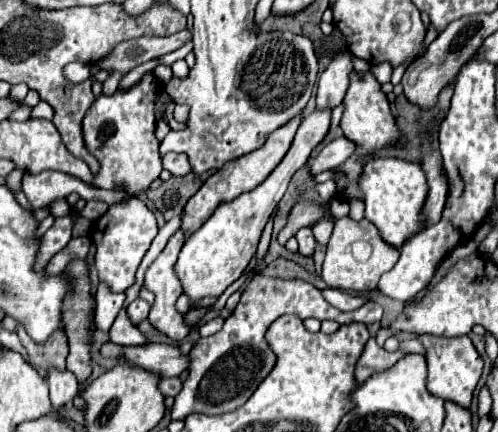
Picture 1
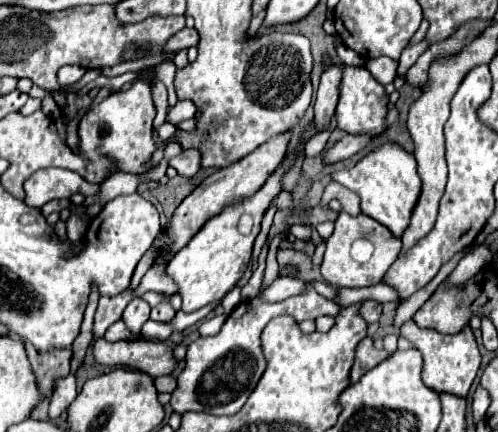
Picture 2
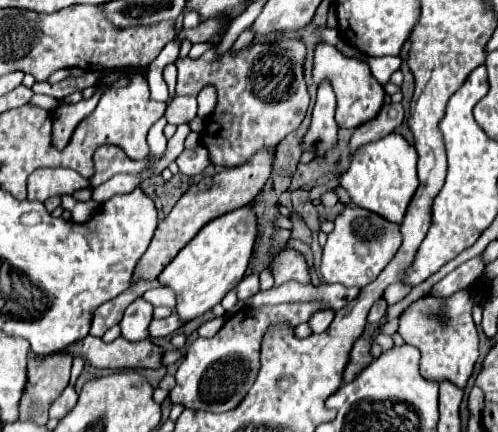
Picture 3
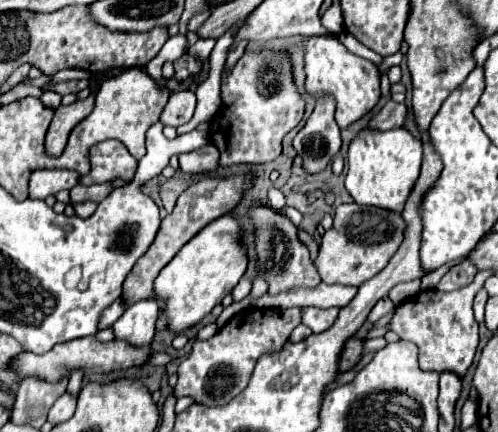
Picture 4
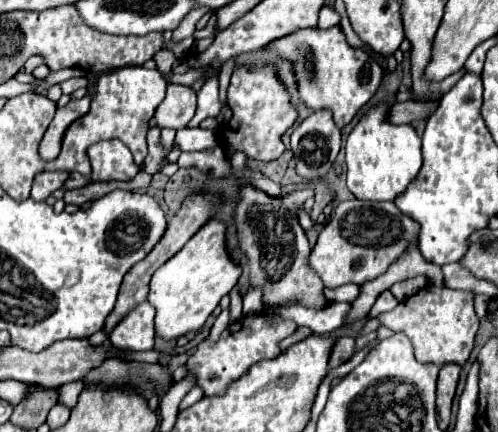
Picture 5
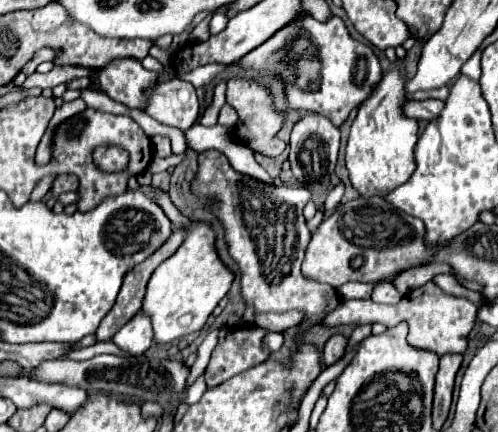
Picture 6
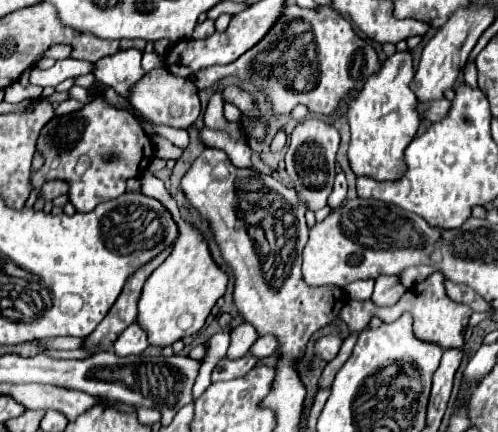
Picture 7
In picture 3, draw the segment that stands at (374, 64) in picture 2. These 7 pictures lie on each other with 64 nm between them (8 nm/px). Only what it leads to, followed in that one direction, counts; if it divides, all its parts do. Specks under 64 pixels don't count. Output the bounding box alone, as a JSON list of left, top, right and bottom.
[368,56,402,84]

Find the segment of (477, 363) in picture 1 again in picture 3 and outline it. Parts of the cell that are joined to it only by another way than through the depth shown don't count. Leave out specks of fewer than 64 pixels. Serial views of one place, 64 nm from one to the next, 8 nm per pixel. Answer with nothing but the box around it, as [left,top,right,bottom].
[398,288,478,388]

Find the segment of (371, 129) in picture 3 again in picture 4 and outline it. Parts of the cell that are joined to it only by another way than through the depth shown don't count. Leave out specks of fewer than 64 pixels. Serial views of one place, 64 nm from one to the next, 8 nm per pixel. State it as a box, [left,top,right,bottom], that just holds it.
[370,100,408,130]

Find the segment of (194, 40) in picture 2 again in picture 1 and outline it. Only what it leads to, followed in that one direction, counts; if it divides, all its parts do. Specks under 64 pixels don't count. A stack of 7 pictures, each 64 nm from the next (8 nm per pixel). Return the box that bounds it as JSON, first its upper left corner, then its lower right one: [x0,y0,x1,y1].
[98,30,192,94]

